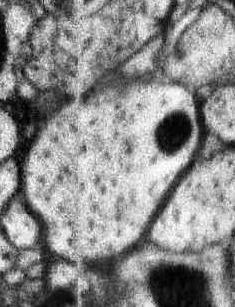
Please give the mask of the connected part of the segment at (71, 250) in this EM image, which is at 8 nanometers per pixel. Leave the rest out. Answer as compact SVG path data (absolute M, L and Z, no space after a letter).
M166 78L139 80L119 90L65 100L53 116L47 116L39 124L39 132L35 132L35 140L31 140L27 156L23 156L24 200L39 219L41 241L52 258L78 264L103 262L137 248L152 225L151 220L161 212L201 150L203 122L197 94L191 94L188 86Z

